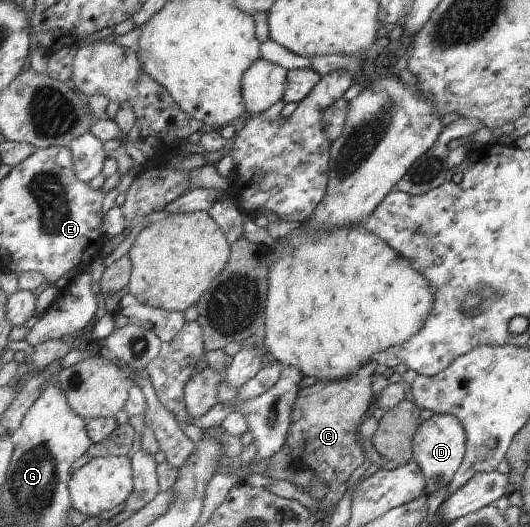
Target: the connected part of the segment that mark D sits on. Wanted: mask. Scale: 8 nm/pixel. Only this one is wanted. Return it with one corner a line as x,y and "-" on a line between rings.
434,414
420,427
413,441
414,462
423,470
427,479
427,493
449,487
465,462
467,431
454,415

